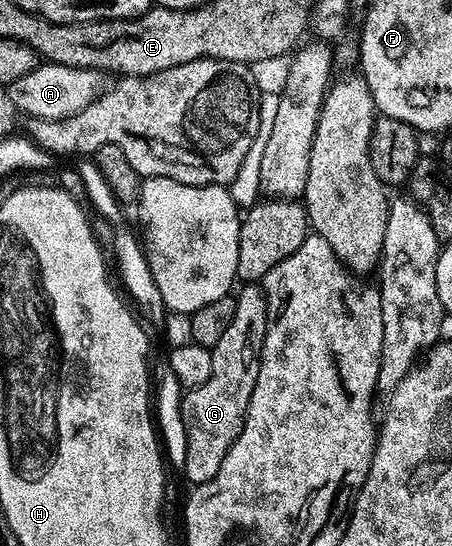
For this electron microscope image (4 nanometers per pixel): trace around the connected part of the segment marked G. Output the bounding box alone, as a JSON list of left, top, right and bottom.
[181,283,267,485]

